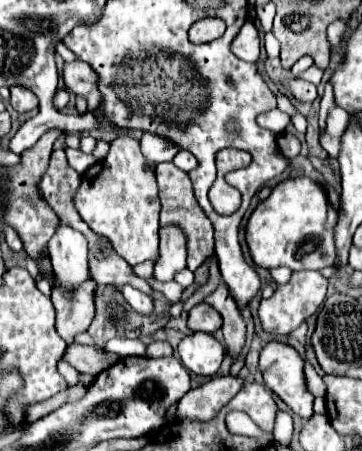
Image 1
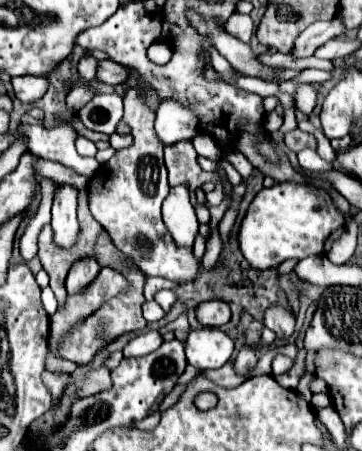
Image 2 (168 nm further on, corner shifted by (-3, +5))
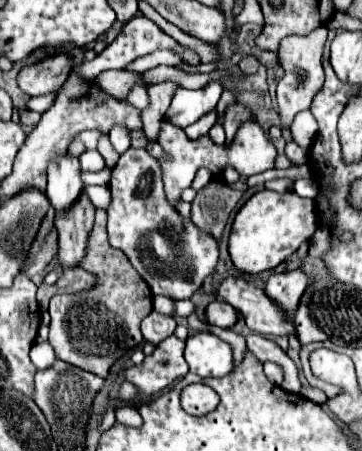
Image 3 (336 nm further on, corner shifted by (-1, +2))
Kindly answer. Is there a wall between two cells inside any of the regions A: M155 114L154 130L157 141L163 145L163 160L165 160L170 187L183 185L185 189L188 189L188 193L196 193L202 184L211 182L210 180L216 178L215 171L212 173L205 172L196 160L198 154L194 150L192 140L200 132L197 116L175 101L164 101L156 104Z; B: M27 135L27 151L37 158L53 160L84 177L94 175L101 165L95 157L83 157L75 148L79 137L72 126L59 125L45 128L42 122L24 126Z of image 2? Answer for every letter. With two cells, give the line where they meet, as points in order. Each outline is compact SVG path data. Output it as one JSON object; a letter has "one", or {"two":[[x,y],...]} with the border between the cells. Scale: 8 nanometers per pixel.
{"A":{"two":[[191,141],[181,140],[172,145],[163,146]]},"B":"one"}

